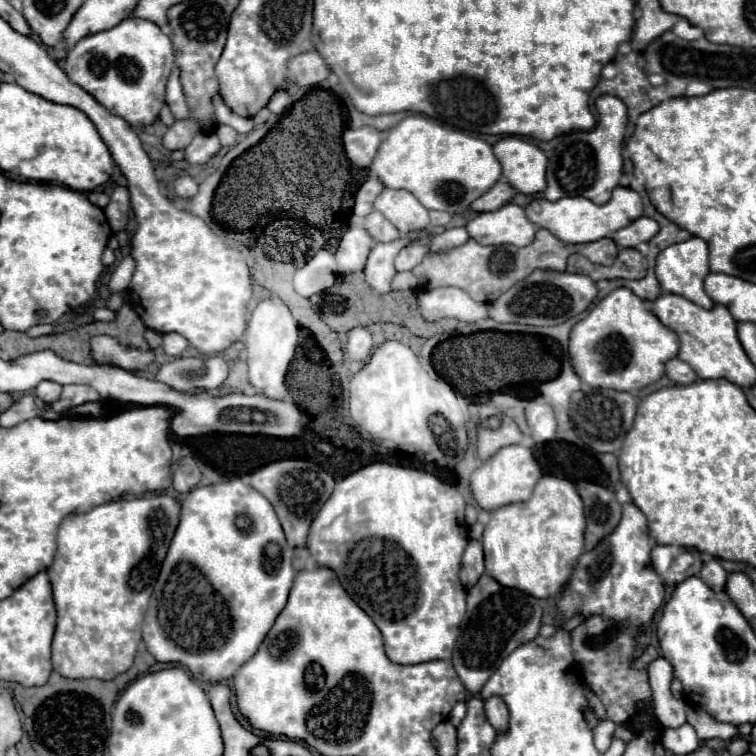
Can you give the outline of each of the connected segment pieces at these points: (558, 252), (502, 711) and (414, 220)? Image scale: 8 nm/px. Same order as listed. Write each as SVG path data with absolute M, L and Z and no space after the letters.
M539 230L535 236L535 242L525 248L509 248L509 246L481 246L473 238L469 238L463 246L457 246L453 250L441 252L441 254L427 254L425 260L413 270L413 274L421 280L423 288L441 288L441 286L455 286L463 288L473 300L479 302L491 302L501 296L501 292L507 292L513 284L527 278L533 270L545 268L545 270L565 270L567 258L571 254L583 254L595 264L611 266L619 254L617 244L611 238L601 238L597 242L589 244L565 244L559 238L555 238L549 230Z
M499 696L485 700L485 712L487 712L487 720L491 722L491 726L499 734L505 734L509 728L509 712L507 712L505 702Z
M383 188L375 200L375 210L383 212L401 234L429 228L429 210L407 190Z

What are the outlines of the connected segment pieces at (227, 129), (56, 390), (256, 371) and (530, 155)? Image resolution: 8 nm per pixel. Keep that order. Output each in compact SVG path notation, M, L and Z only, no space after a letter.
M219 126L215 132L217 132L217 136L219 136L223 146L235 146L235 142L237 142L237 130L233 130L231 126Z
M49 380L39 382L39 384L35 386L33 394L35 394L37 398L41 398L43 402L53 404L53 402L59 400L59 396L61 396L61 384L55 384L55 382L49 382Z
M269 296L255 306L247 326L245 348L247 348L247 364L249 364L249 382L261 394L277 400L287 396L285 374L297 348L297 332L299 332L297 320L293 318L291 310L283 304L283 300L279 300L277 296Z
M519 136L501 138L493 148L503 164L503 176L517 192L537 194L545 190L547 156L541 148Z

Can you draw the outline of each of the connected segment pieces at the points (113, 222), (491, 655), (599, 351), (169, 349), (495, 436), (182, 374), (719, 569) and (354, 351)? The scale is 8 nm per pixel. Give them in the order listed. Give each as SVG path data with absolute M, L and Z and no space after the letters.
M117 186L111 194L111 202L105 208L105 216L113 232L123 230L129 218L129 192L125 186Z
M483 574L479 582L467 592L467 614L461 624L461 634L453 652L453 666L461 682L471 694L479 694L489 676L499 668L501 660L507 658L511 648L523 644L523 640L533 640L539 634L541 624L539 600L519 590L501 586L495 578Z
M617 288L573 326L569 354L575 374L589 386L633 392L653 384L665 374L667 360L679 354L679 340L671 328L659 322L647 300L629 288Z
M175 332L163 336L163 350L165 350L165 354L169 354L169 356L179 356L187 346L189 346L187 340L185 340L183 336L175 334Z
M501 416L499 426L495 426L495 428L489 428L485 422L481 422L479 428L481 430L479 430L479 448L477 450L479 450L479 458L481 460L491 458L503 446L521 444L521 440L523 440L521 430L507 416Z
M211 356L211 358L179 358L175 362L163 364L159 374L155 376L157 380L171 384L173 388L179 390L193 390L193 388L219 388L229 372L229 364L221 356Z
M709 560L703 564L699 578L713 590L713 592L723 592L725 590L725 582L727 582L727 572L723 570L723 566L717 560Z
M355 328L347 334L347 342L345 342L345 354L351 358L351 360L357 360L357 362L363 362L371 356L371 350L373 350L373 340L371 340L371 334L367 328Z

